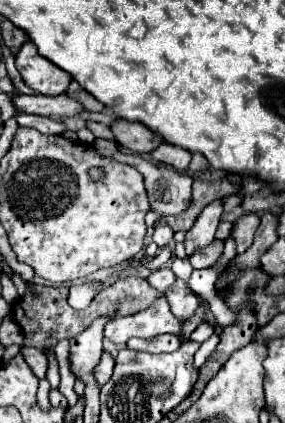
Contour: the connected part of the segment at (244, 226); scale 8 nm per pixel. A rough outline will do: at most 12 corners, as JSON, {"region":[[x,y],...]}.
{"region":[[257,213],[237,219],[233,237],[237,253],[251,247],[257,227]]}

